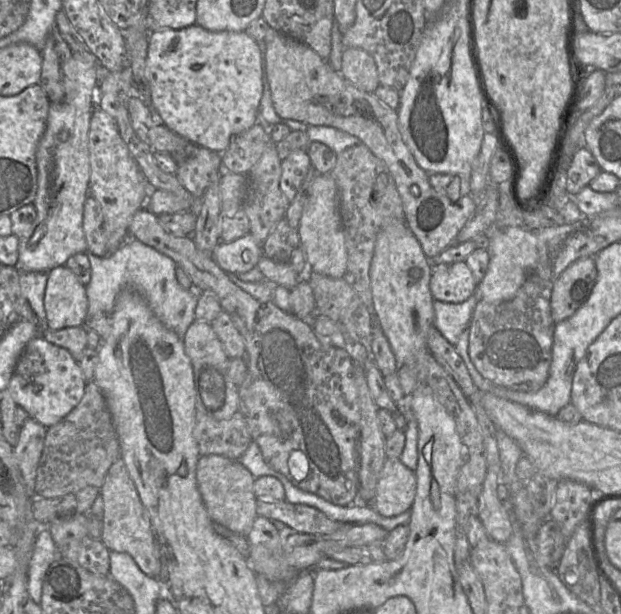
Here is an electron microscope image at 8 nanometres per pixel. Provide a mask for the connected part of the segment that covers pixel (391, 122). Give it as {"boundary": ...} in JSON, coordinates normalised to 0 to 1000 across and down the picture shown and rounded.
{"boundary":[[[436,44],[432,46],[424,65],[427,68],[430,129],[440,176],[446,187],[454,194],[470,194],[493,204],[536,207],[575,223],[625,274],[649,332],[652,362],[675,393],[684,417],[688,420],[702,419],[712,409],[731,399],[738,379],[765,345],[765,327],[757,318],[746,319],[736,327],[728,327],[694,303],[689,293],[691,283],[671,267],[647,226],[641,208],[639,181],[612,164],[602,151],[586,150],[572,142],[546,117],[536,114],[530,103],[496,73],[467,62]]]}

